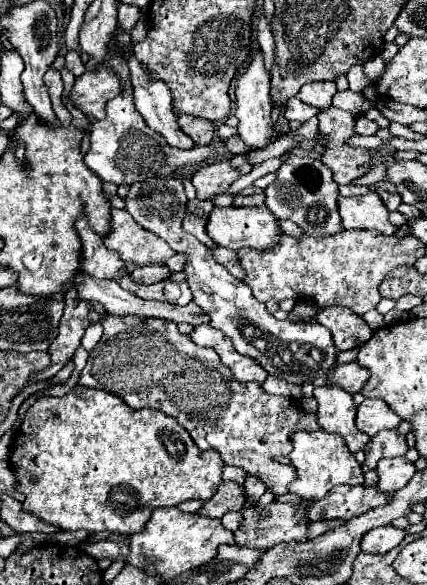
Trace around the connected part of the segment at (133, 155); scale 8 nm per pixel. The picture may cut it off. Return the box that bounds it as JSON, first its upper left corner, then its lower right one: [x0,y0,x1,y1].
[83,63,219,185]

